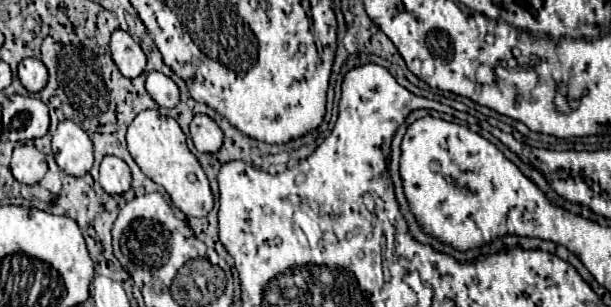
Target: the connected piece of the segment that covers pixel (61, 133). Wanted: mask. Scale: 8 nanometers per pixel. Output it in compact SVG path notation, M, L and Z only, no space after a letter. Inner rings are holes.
M60 122L52 136L52 152L60 170L84 176L94 164L93 144L76 122Z

